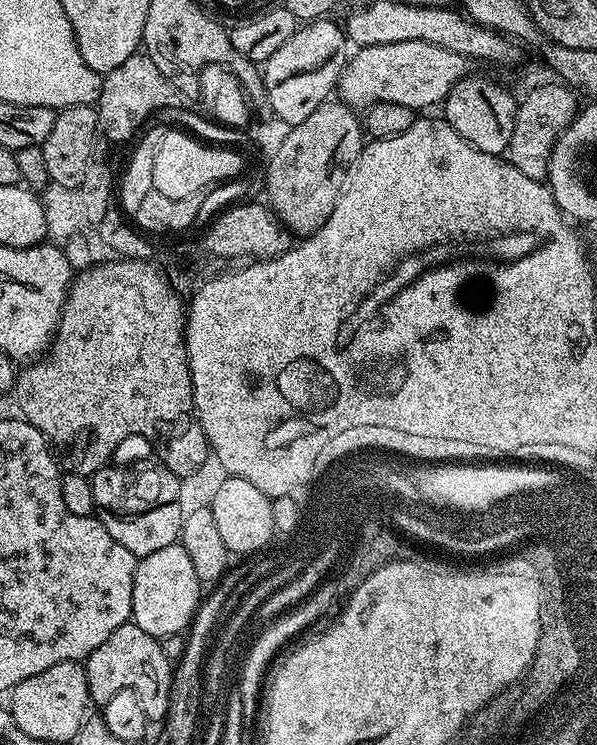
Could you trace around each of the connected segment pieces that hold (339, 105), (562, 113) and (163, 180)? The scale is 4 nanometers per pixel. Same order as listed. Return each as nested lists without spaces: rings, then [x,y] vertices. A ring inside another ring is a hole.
[[[339,98],[324,100],[306,122],[291,125],[282,146],[267,161],[266,173],[267,203],[289,232],[300,238],[310,236],[330,218],[342,182],[346,182],[346,170],[365,143],[361,117]]]
[[[563,82],[540,84],[525,94],[516,106],[514,118],[514,134],[510,134],[510,142],[506,159],[515,166],[526,178],[543,181],[548,175],[548,159],[556,139],[570,126],[570,122],[578,111],[577,93]]]
[[[184,130],[165,131],[154,151],[154,189],[167,198],[187,198],[210,182],[223,184],[237,179],[244,172],[244,160],[232,146],[217,146],[205,142]]]

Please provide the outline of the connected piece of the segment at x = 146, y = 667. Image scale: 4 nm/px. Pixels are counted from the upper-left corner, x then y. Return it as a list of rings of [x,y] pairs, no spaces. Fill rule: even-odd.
[[[126,623],[118,626],[98,650],[94,650],[83,661],[86,674],[88,698],[93,705],[102,706],[122,690],[134,690],[138,702],[142,702],[142,714],[146,714],[149,725],[163,725],[167,716],[167,703],[173,678],[174,664],[162,654],[162,646],[157,637],[146,634],[142,626]]]

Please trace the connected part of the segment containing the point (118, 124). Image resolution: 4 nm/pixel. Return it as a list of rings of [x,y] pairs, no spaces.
[[[137,54],[126,58],[126,62],[122,62],[122,66],[107,72],[100,81],[100,98],[94,105],[99,135],[103,139],[105,136],[108,140],[128,140],[133,135],[132,140],[141,131],[140,123],[147,116],[149,119],[155,117],[156,111],[160,108],[177,106],[176,88],[172,84],[175,83],[169,77],[164,76],[162,70],[158,70],[158,66],[154,66],[154,62],[146,54]]]

